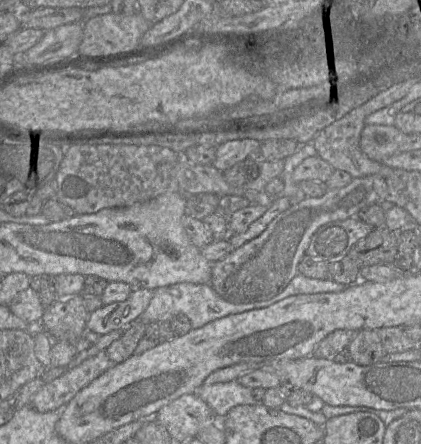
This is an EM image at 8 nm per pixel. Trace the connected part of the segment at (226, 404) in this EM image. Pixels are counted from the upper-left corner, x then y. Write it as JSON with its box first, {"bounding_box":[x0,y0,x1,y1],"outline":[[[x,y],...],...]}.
{"bounding_box":[196,380,257,419],"outline":[[[236,380],[211,385],[203,383],[196,393],[221,419],[233,407],[257,404],[252,396],[252,389],[241,385]]]}

